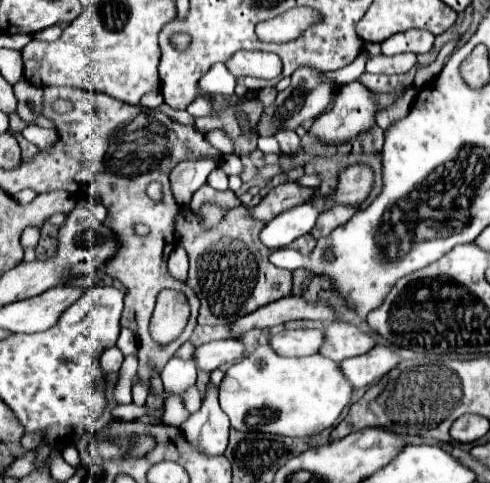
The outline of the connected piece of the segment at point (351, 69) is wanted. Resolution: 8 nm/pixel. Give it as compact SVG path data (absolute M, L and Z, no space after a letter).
M362 48L362 52L356 56L356 60L352 62L352 64L348 64L348 66L344 66L342 70L336 70L336 72L328 72L326 76L330 78L330 80L336 80L336 82L352 82L352 80L356 80L362 72L364 72L364 64L366 64L366 60L368 60L368 52Z

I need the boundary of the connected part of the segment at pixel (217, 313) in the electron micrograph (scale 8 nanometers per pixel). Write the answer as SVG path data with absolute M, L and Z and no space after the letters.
M242 206L230 210L212 230L204 230L190 208L180 208L180 216L176 216L176 238L190 258L186 284L200 298L198 324L228 324L238 316L246 316L260 306L288 296L292 290L292 274L270 264L268 256L272 250L258 238L262 222L250 218L246 212L248 208Z

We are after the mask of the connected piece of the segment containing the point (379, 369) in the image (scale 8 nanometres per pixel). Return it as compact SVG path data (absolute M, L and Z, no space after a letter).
M380 344L362 356L342 360L340 370L344 372L344 376L350 380L354 388L366 388L376 384L398 362L400 362L400 356L392 348Z

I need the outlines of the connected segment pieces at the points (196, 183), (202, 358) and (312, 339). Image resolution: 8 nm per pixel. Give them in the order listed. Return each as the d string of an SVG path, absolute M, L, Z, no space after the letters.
M184 160L170 172L170 188L176 204L188 206L192 194L206 184L208 174L214 170L214 160Z
M214 340L208 344L202 344L194 350L192 360L196 364L196 368L204 370L204 372L212 372L224 364L232 364L236 360L240 360L244 352L244 344L240 340Z
M282 330L274 334L268 344L280 356L308 356L318 352L322 330Z

